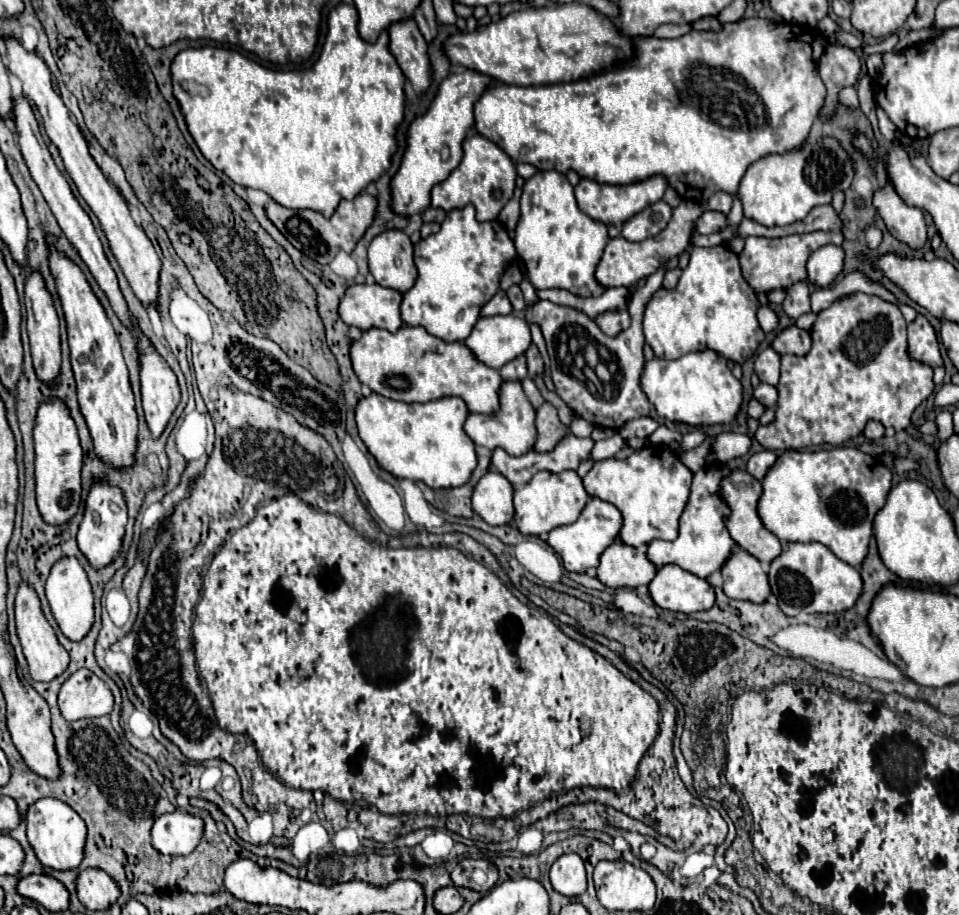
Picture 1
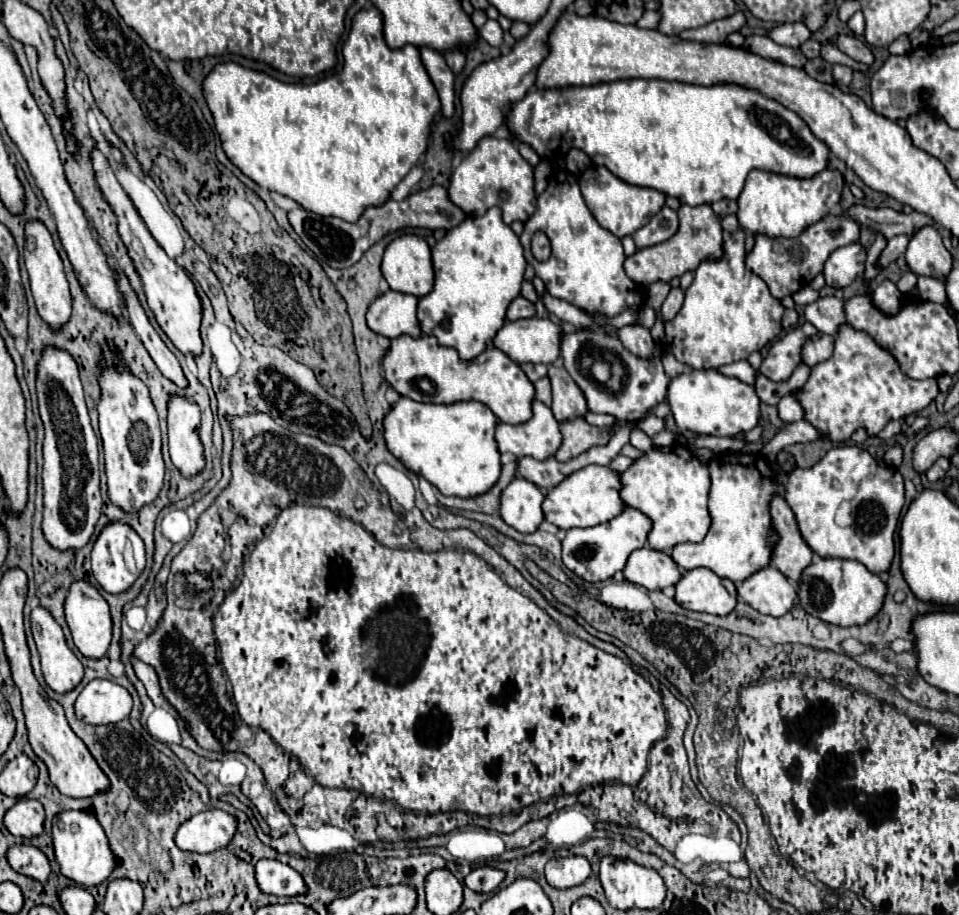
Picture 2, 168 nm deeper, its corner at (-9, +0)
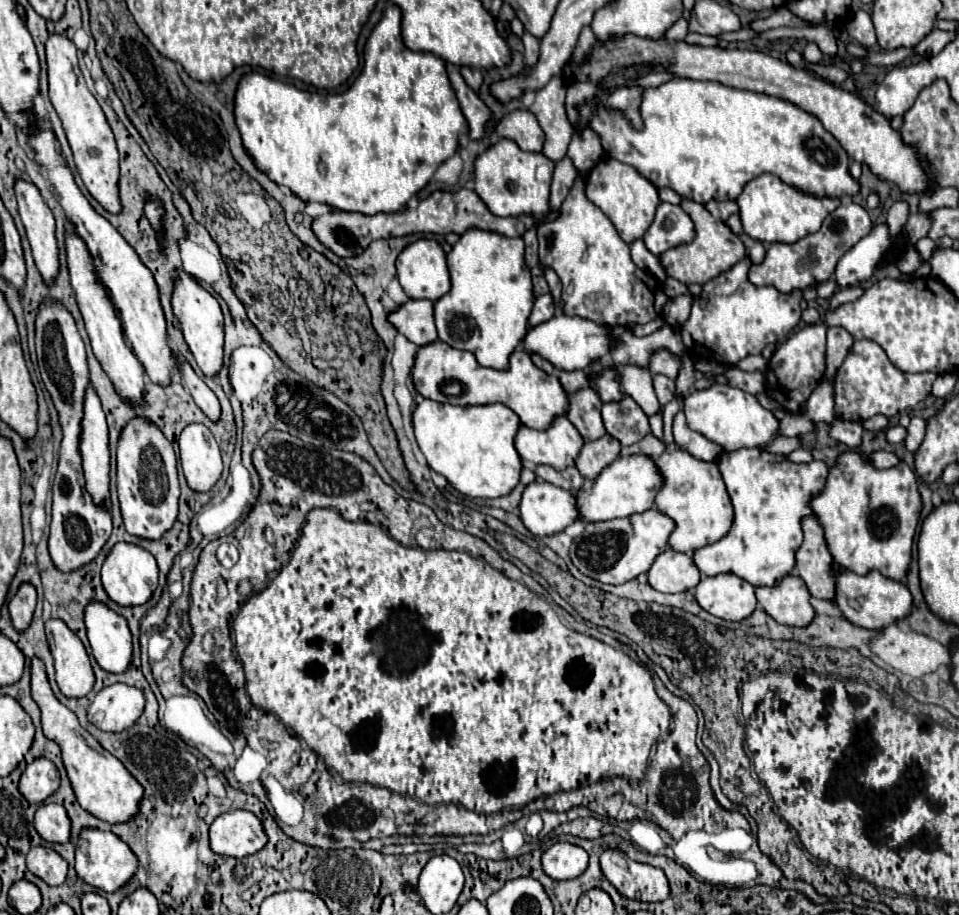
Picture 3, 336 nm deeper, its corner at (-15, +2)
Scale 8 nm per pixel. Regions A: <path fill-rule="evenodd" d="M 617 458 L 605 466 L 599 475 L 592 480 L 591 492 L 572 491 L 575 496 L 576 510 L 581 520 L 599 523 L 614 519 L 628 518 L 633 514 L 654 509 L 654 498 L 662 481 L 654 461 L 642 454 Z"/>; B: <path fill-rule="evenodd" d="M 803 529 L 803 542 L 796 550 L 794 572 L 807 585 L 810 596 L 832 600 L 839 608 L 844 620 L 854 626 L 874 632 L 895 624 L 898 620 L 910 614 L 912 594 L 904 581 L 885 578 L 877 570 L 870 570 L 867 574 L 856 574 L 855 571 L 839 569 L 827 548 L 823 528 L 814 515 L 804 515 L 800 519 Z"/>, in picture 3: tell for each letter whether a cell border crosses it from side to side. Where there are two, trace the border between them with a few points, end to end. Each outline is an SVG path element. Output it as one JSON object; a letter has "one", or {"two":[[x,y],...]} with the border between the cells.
{"A":"one","B":{"two":[[840,569],[835,575],[832,599]]}}

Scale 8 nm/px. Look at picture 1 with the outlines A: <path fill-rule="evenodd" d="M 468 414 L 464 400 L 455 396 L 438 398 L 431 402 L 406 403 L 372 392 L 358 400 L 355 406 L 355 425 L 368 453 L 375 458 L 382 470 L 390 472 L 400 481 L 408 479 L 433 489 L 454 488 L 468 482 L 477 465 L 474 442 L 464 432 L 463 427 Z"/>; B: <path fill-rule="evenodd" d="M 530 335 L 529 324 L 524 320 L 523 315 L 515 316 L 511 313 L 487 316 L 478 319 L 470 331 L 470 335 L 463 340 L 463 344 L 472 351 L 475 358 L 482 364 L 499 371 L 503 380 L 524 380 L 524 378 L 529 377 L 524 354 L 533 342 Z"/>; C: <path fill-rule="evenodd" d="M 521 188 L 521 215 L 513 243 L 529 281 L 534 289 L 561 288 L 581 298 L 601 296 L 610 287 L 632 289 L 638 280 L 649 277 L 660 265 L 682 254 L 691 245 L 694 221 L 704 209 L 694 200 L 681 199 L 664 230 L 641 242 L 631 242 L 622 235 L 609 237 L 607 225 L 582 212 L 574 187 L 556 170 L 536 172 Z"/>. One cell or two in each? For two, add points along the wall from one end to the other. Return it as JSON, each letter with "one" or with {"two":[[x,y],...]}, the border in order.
{"A":"one","B":{"two":[[523,355],[520,354],[510,359],[499,370]]},"C":{"two":[[609,237],[593,272],[593,277],[604,288]]}}

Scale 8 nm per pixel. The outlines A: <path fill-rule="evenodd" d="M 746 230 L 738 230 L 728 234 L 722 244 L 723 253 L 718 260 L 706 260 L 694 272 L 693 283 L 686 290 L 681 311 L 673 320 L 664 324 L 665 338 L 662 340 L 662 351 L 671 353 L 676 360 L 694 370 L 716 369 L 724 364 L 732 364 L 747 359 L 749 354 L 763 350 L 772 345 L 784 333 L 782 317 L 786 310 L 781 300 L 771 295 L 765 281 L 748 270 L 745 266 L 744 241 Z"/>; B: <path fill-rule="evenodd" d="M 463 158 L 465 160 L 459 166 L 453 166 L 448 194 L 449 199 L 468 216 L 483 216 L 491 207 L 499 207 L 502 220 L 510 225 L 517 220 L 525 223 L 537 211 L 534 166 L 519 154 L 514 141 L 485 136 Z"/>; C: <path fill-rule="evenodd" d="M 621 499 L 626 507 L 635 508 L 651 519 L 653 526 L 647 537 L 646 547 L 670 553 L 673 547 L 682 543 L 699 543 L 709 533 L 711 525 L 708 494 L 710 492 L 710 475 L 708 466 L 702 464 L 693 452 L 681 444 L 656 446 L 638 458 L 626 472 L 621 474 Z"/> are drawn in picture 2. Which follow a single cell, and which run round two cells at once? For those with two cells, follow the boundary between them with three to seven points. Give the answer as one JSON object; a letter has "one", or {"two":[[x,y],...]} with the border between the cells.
{"A":"one","B":"one","C":"one"}

